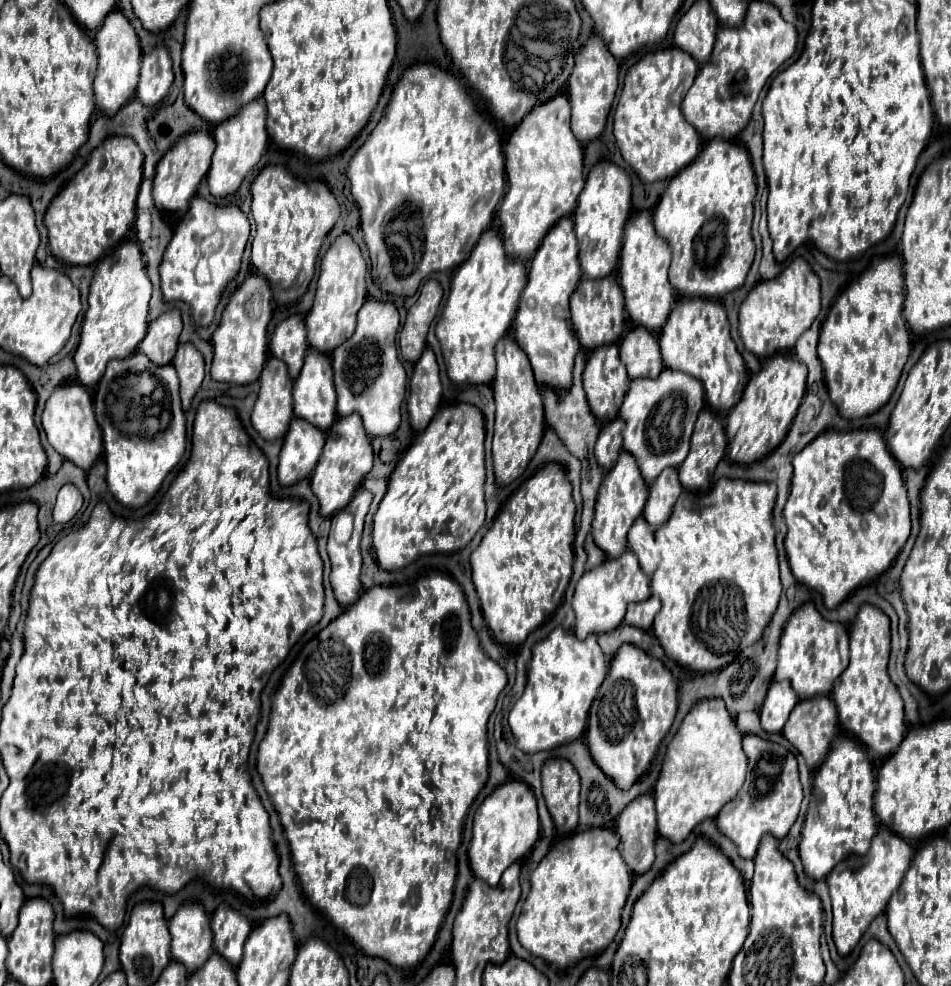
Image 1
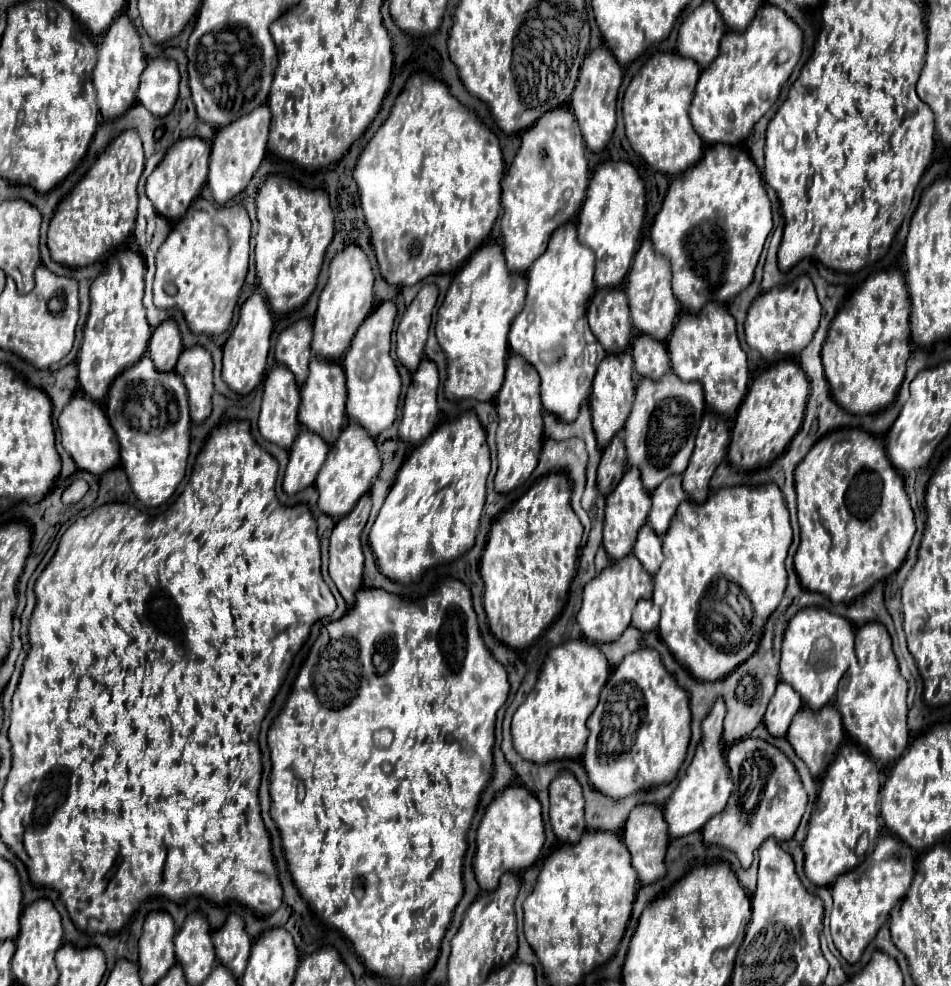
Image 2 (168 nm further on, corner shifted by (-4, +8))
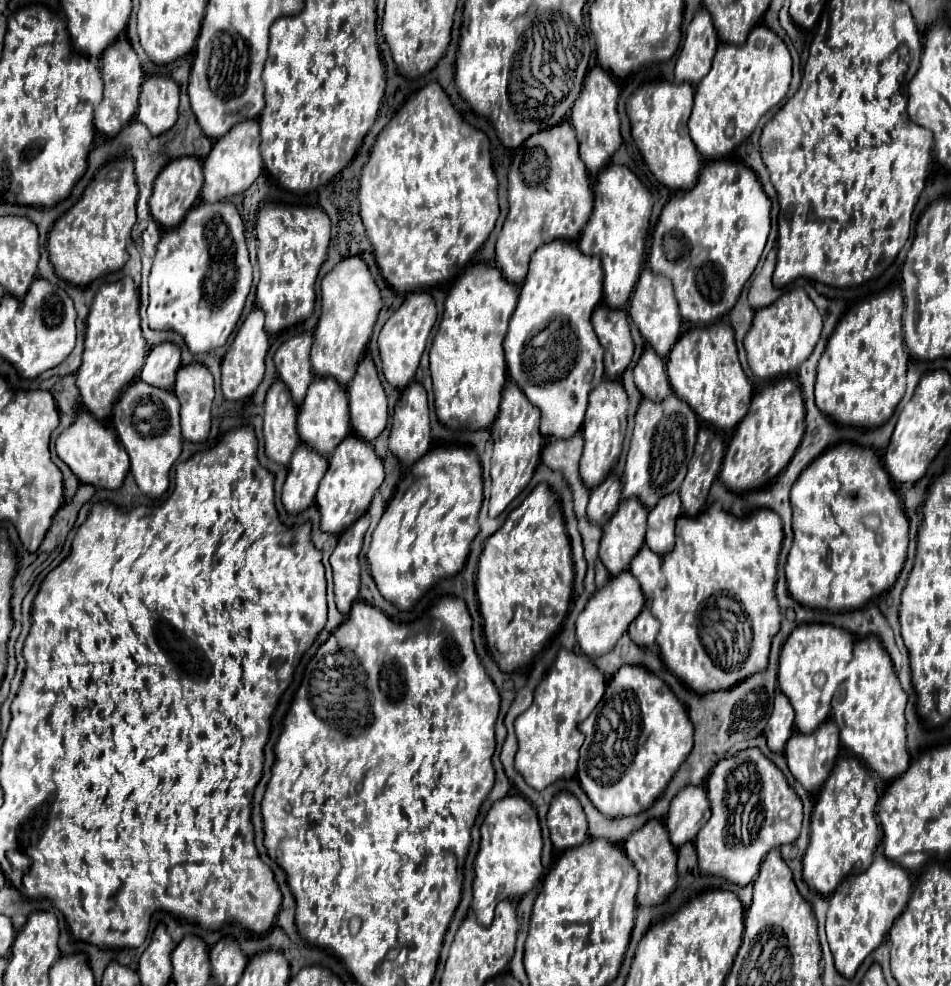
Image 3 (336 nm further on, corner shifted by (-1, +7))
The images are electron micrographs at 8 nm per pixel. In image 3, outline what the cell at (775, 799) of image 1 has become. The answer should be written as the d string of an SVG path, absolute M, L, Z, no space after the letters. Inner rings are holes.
M742 749L716 763L706 779L712 817L696 835L700 871L720 875L732 883L748 885L766 853L784 843L794 843L802 825L802 801L788 785L784 773L758 749Z

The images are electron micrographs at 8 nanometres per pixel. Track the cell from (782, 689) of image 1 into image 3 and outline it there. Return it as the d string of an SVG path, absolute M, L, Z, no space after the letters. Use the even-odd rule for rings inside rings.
M780 691L774 699L774 709L772 709L768 725L764 729L768 747L776 753L782 753L784 745L792 733L794 733L794 709L792 709L790 699Z

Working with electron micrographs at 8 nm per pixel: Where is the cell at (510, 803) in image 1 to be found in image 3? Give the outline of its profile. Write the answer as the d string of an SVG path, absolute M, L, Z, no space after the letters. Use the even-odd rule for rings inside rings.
M506 795L496 801L480 827L480 851L474 861L474 901L472 907L480 925L488 927L494 909L504 899L518 899L528 893L542 875L542 831L536 809L522 795Z

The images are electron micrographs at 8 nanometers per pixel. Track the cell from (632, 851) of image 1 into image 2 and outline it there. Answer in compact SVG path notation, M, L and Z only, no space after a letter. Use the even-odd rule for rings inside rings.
M639 804L631 810L625 828L623 828L623 842L631 854L633 866L639 874L639 884L653 884L661 880L667 874L665 866L665 854L667 854L667 844L669 844L669 834L667 834L667 822L663 820L663 812L653 806L653 804Z

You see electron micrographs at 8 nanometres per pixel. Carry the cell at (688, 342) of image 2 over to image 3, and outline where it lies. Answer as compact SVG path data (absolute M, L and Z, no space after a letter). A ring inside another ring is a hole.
M720 321L708 327L684 331L668 355L666 369L672 391L680 399L684 399L708 425L730 431L748 411L752 385L740 367L734 343L734 329L730 323Z

